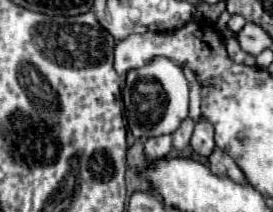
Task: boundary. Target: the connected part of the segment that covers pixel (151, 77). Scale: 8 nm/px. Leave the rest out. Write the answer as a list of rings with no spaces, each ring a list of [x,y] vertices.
[[[155,57],[149,65],[129,71],[123,89],[123,103],[129,129],[137,139],[175,133],[181,121],[189,115],[189,85],[183,69],[165,57]]]

